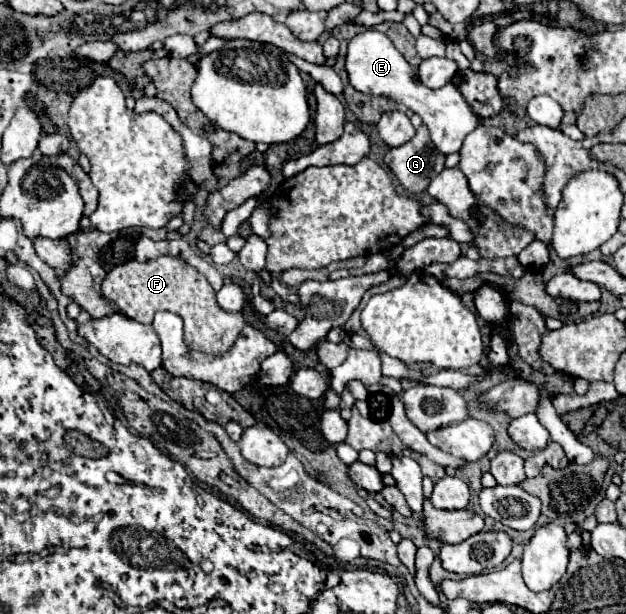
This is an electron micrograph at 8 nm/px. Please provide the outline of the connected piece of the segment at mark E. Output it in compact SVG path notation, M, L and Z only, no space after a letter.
M366 30L348 42L346 72L348 72L350 84L358 92L392 98L394 102L400 102L400 104L408 106L414 114L418 114L430 130L432 144L444 156L458 152L466 134L470 134L478 126L476 114L464 102L464 98L462 98L460 90L456 90L454 82L450 82L438 90L428 90L422 82L418 82L416 70L394 48L390 38L378 30Z

